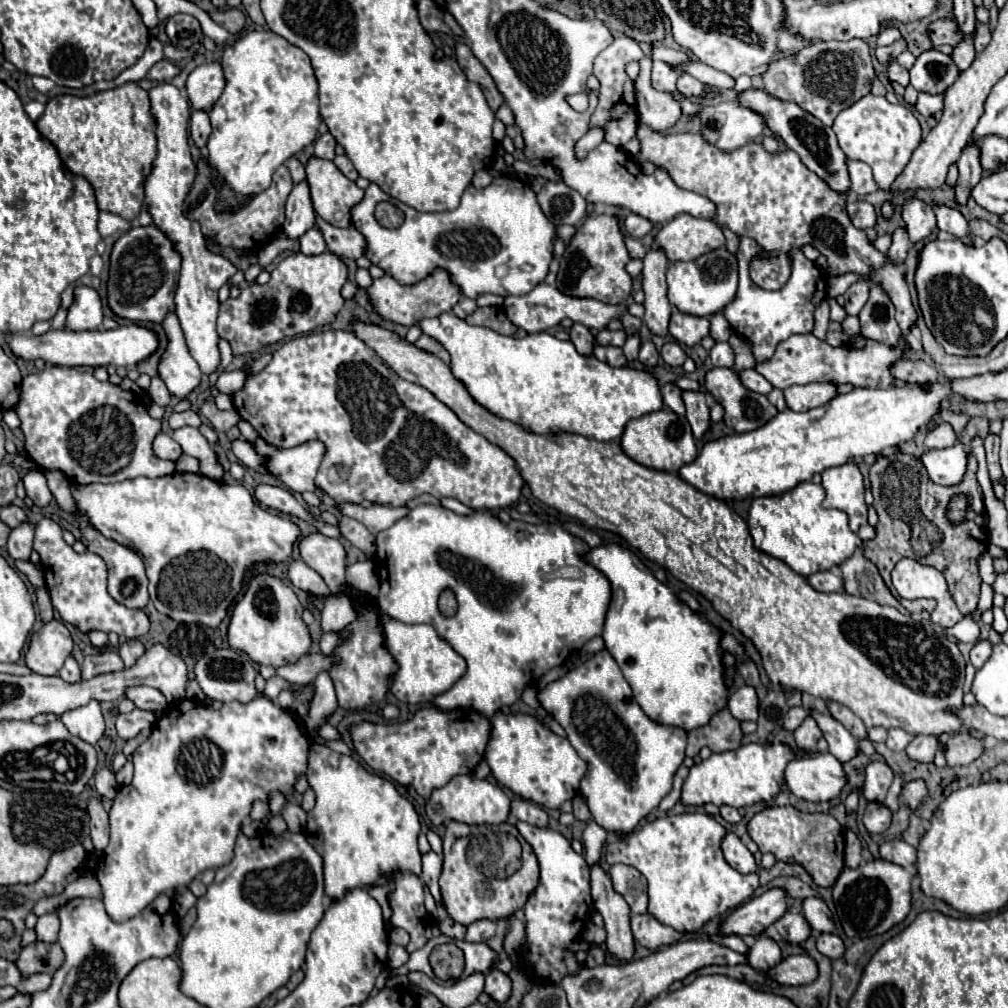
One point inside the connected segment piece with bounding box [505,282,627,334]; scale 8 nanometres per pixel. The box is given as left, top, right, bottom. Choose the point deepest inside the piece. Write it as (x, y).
(544, 306)

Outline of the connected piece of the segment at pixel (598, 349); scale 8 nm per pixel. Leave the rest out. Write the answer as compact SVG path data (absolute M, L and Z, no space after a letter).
M595 344L595 358L611 364L613 368L619 368L619 366L627 364L627 360L623 356L623 350L615 348L615 346L599 346L599 344Z

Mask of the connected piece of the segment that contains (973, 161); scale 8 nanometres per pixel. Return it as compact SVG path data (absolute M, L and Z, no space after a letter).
M967 144L967 148L961 152L957 166L959 166L959 178L955 184L955 202L959 206L965 206L971 196L971 188L975 188L975 184L983 176L983 170L979 164L979 146Z

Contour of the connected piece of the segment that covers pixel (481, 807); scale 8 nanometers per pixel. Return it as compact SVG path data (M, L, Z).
M459 774L459 776L453 776L443 788L437 788L431 792L431 796L425 804L425 814L431 820L431 824L435 824L435 826L439 826L443 820L457 820L457 822L465 822L469 826L501 824L509 816L509 806L511 806L511 800L497 784L479 780L473 774Z

